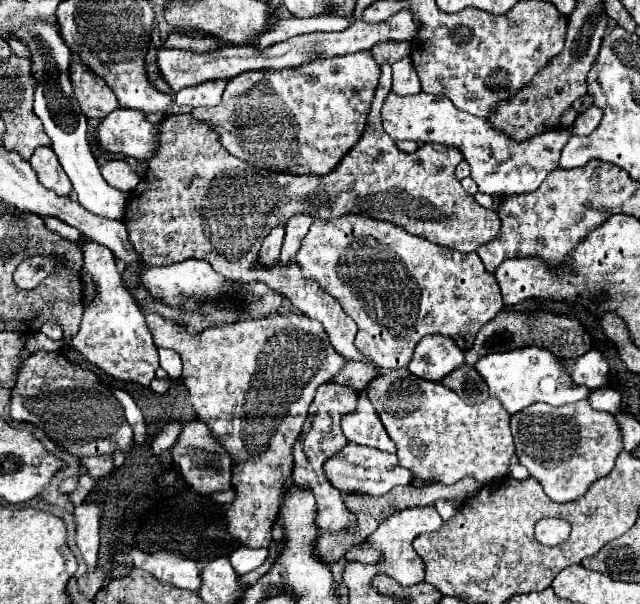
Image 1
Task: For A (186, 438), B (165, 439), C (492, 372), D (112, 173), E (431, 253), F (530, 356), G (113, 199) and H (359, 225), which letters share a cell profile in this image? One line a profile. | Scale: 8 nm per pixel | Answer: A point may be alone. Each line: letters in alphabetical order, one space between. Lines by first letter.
A
B
C F
D
E H
G

